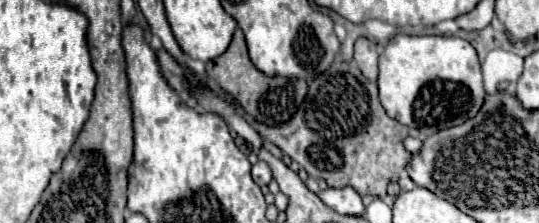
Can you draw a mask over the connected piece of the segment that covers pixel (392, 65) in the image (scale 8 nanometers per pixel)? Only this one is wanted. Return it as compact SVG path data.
M396 34L378 60L380 102L390 118L430 136L442 128L464 124L484 102L478 54L470 42L456 36Z

